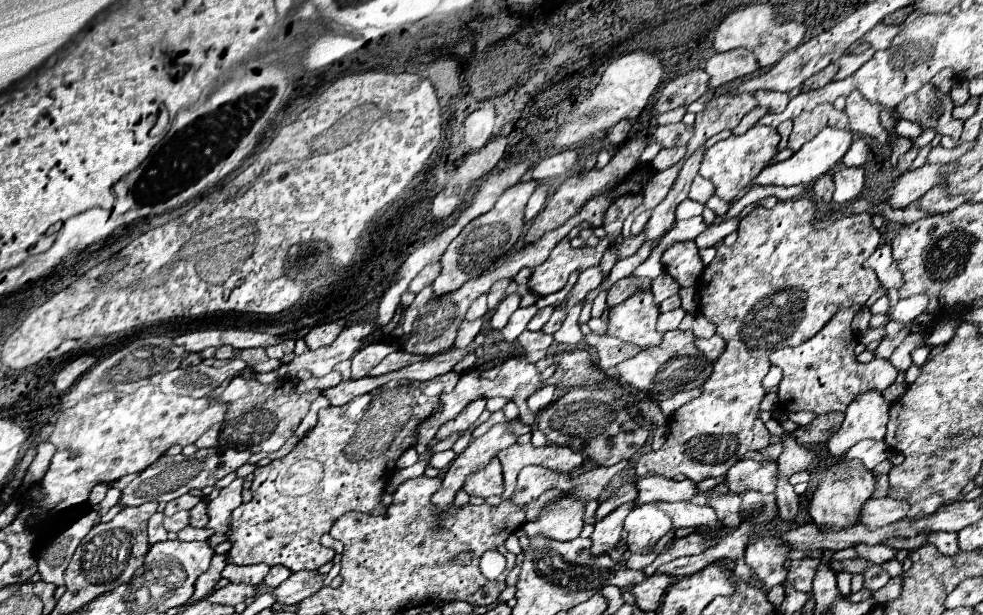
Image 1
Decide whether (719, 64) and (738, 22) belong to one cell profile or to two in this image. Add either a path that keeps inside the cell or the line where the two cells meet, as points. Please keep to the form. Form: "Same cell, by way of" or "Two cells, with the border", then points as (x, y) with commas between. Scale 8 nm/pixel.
Two cells, with the border (716, 52), (726, 52), (737, 48), (747, 49), (755, 54), (761, 68)

